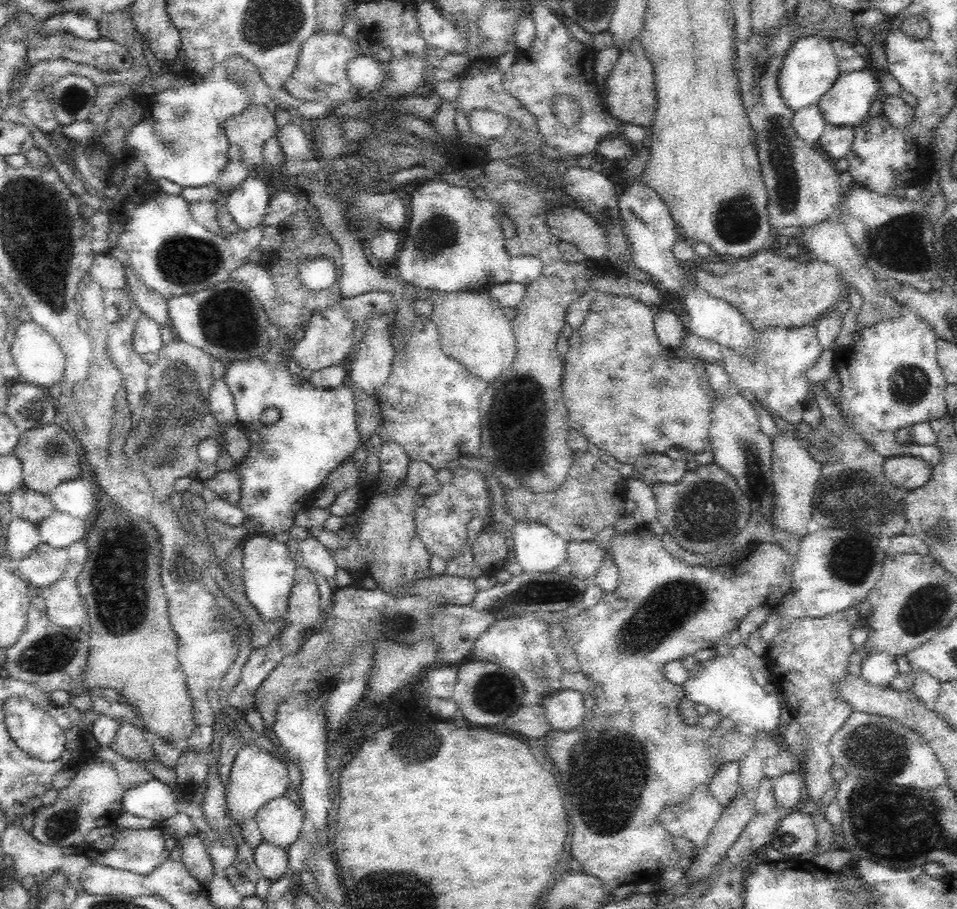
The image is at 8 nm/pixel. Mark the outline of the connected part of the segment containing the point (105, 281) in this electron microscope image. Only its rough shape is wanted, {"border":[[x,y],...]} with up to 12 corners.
{"border":[[95,254],[88,277],[103,291],[127,286],[125,267]]}

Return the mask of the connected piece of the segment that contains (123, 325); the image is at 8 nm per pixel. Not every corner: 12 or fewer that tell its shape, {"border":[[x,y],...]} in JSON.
{"border":[[140,315],[108,326],[107,349],[122,372],[131,409],[147,392],[150,370],[133,349]]}

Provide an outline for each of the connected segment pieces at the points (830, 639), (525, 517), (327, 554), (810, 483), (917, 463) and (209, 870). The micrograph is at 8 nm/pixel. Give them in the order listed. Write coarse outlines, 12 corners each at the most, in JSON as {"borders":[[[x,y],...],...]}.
{"borders":[[[858,606],[787,621],[764,660],[810,752],[805,795],[838,790],[827,750]],[[573,451],[550,492],[504,487],[514,520],[592,541],[627,514],[627,479]],[[316,537],[299,541],[297,566],[322,574],[333,590],[339,568]],[[779,432],[772,442],[774,527],[800,540],[822,463]],[[895,456],[883,466],[896,488],[914,490],[935,469],[916,456]],[[204,837],[180,840],[182,863],[202,885],[215,869]]]}

